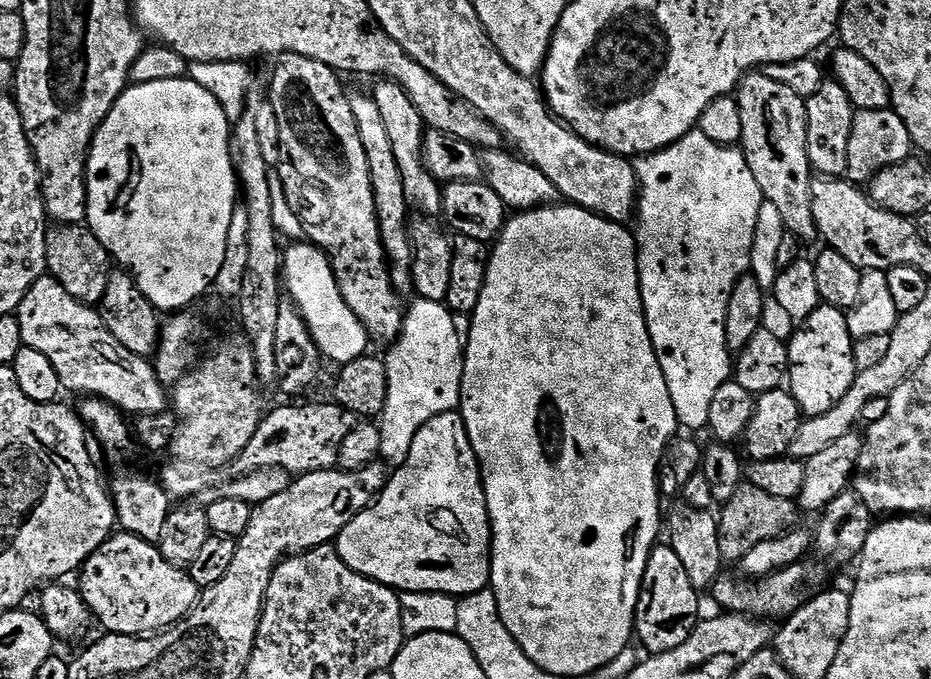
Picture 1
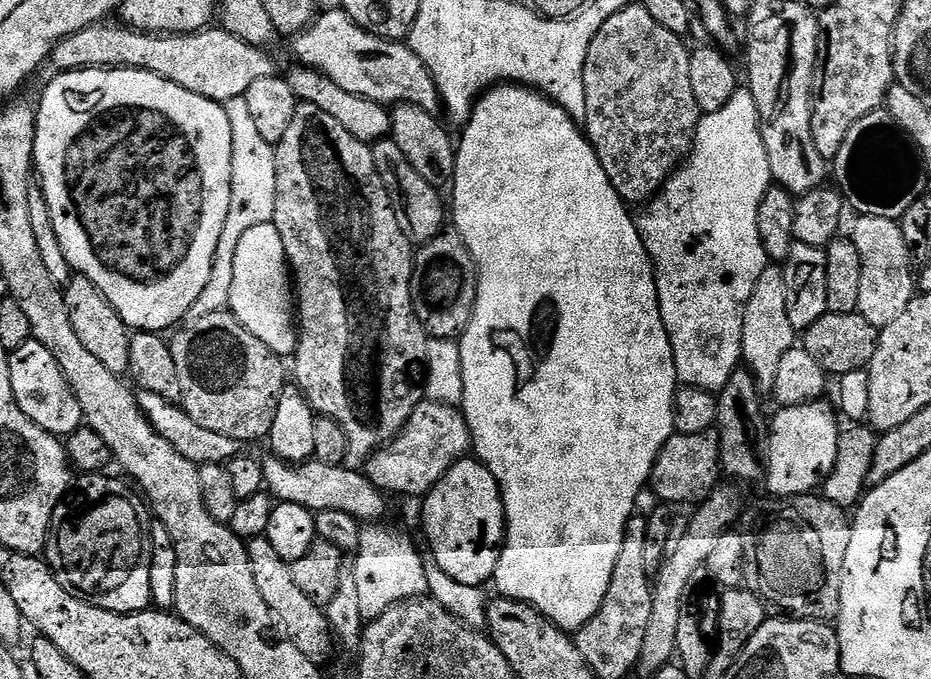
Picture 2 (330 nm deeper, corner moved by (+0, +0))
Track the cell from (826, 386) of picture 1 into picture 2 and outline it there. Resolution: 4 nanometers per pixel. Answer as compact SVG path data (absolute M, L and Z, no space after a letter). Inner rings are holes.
M823 399L812 400L808 404L799 404L793 408L780 408L777 411L776 417L771 417L768 426L768 455L766 457L766 481L768 480L768 488L773 497L783 498L785 496L806 496L815 493L817 489L821 487L822 481L825 476L830 474L830 470L834 470L834 462L838 459L838 438L840 437L842 428L841 425L836 425L836 420L838 421L837 413L828 404L824 404Z

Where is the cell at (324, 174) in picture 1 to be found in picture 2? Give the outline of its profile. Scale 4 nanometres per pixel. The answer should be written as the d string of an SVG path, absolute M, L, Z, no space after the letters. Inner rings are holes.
M297 103L296 113L294 119L290 121L290 130L286 130L286 134L280 139L280 143L275 145L276 149L276 165L278 166L278 198L274 206L274 218L272 223L275 224L278 234L282 238L282 246L288 255L288 267L290 275L294 281L294 308L298 313L298 335L296 338L296 354L294 363L296 363L296 380L294 380L295 387L299 388L300 393L308 400L312 411L317 416L327 416L342 430L342 434L348 443L348 459L346 461L347 467L359 469L361 466L367 464L368 459L381 448L392 443L392 439L403 430L406 422L410 418L410 414L414 414L414 406L418 406L420 401L426 396L426 369L428 366L428 359L426 358L426 350L428 349L428 341L430 339L427 332L418 322L418 318L414 314L414 306L412 305L412 295L410 294L410 286L412 285L412 262L414 259L414 245L411 240L406 238L406 234L402 234L402 226L398 226L398 218L392 209L390 198L386 194L386 190L382 186L382 178L378 174L378 170L374 170L374 154L371 147L362 142L358 142L358 138L354 138L354 134L346 134L346 130L342 130L342 126L338 126L338 122L334 122L334 118L330 118L330 114L325 114L323 110L318 110L318 106L310 106L309 104Z

